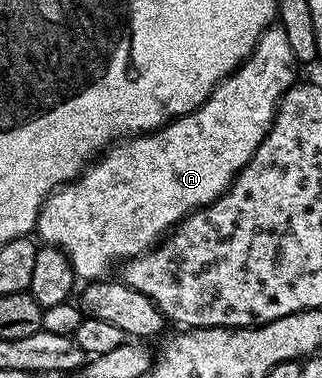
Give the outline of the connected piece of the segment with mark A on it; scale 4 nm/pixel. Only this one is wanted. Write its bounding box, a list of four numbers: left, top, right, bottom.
[37,25,297,281]

